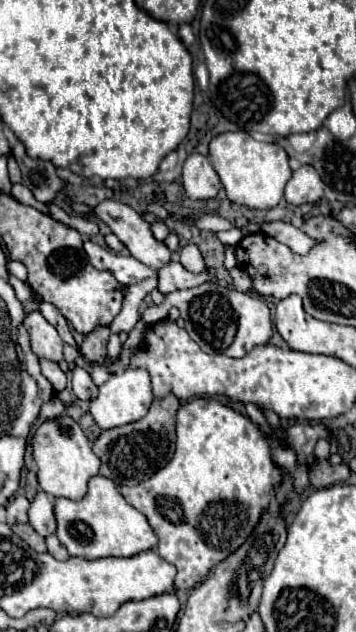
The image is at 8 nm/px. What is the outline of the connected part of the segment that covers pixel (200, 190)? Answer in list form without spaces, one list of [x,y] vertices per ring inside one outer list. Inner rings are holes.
[[[191,154],[183,164],[183,188],[191,200],[215,198],[221,182],[211,162],[203,154]]]

